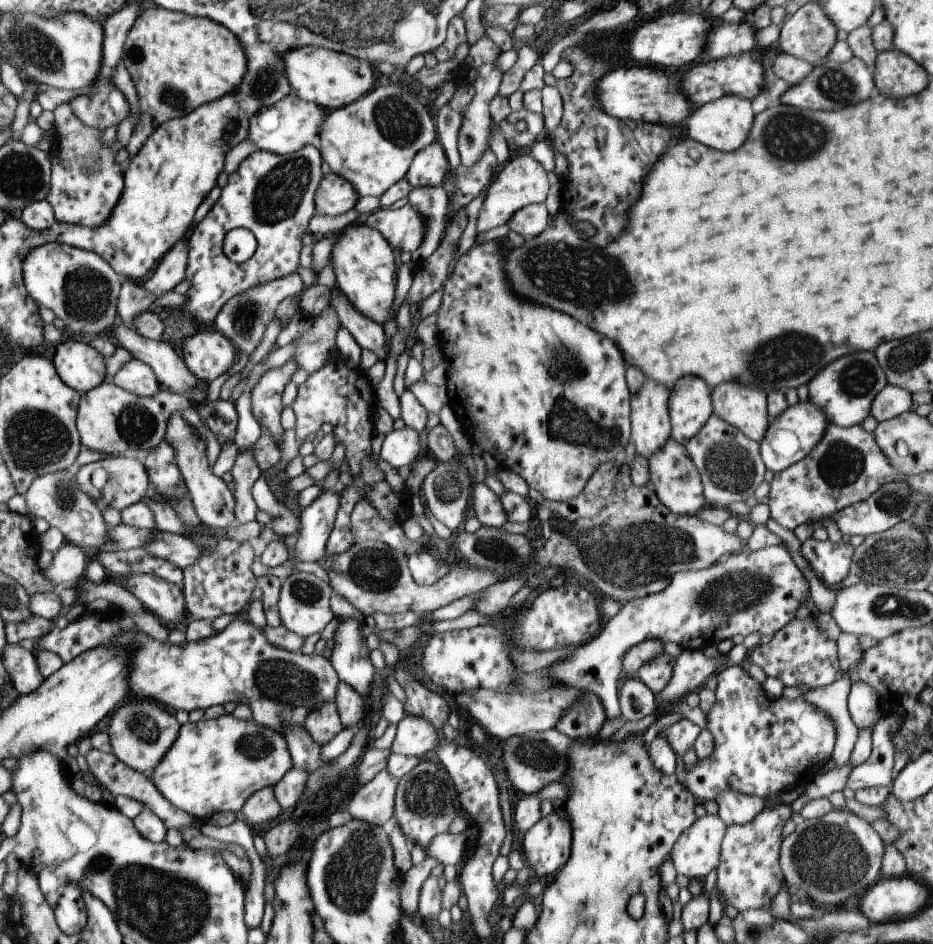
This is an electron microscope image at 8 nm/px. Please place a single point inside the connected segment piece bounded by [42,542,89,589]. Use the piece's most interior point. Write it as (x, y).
(69, 563)

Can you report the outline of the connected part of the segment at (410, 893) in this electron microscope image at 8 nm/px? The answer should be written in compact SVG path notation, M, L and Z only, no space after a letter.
M426 857L420 864L412 866L410 871L402 875L401 886L399 887L399 898L404 914L418 916L418 902L421 885L425 878L431 875L431 870L438 863L434 858Z

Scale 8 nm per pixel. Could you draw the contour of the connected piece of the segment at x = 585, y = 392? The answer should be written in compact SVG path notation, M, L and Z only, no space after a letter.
M496 241L482 245L474 244L456 262L454 272L445 282L444 297L437 311L437 323L440 330L438 348L450 365L448 366L448 378L451 380L448 387L448 404L454 409L463 433L473 448L477 447L486 457L493 458L500 469L511 470L520 475L528 483L528 487L538 491L545 500L565 502L578 497L601 465L609 461L620 461L631 442L631 395L625 378L626 366L622 354L608 338L576 322L572 316L544 306L514 302L516 296L505 280L504 254L500 247L500 242Z

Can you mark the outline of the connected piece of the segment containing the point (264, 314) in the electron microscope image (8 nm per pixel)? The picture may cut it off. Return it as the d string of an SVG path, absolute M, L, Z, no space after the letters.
M295 273L232 298L215 319L218 331L231 341L238 353L246 352L250 358L258 344L261 344L266 328L274 320L275 311L280 302L287 297L296 296L297 293L302 292L303 288L304 284L300 276Z

